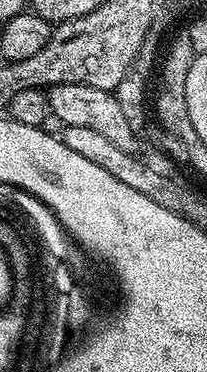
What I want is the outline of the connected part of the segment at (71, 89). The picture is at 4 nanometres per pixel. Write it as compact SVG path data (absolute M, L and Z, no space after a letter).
M56 83L47 91L47 100L52 116L56 120L59 118L63 127L78 125L94 129L95 132L103 134L111 144L121 148L124 153L133 153L133 157L145 161L149 169L157 169L157 173L165 173L169 176L176 174L175 163L169 156L162 155L155 147L146 147L143 144L144 136L133 133L133 128L129 126L129 120L124 117L114 91L93 89L93 85L84 83Z

